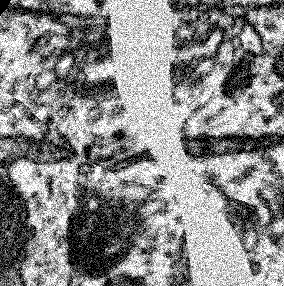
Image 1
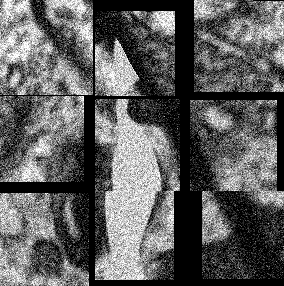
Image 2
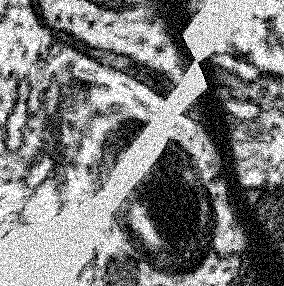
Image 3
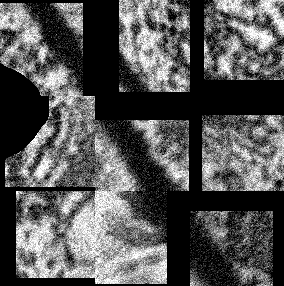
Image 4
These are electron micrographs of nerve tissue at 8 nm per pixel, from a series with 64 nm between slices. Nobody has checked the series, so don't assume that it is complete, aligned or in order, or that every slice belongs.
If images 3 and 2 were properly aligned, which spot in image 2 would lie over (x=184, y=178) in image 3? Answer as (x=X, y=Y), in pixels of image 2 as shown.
(x=101, y=178)

